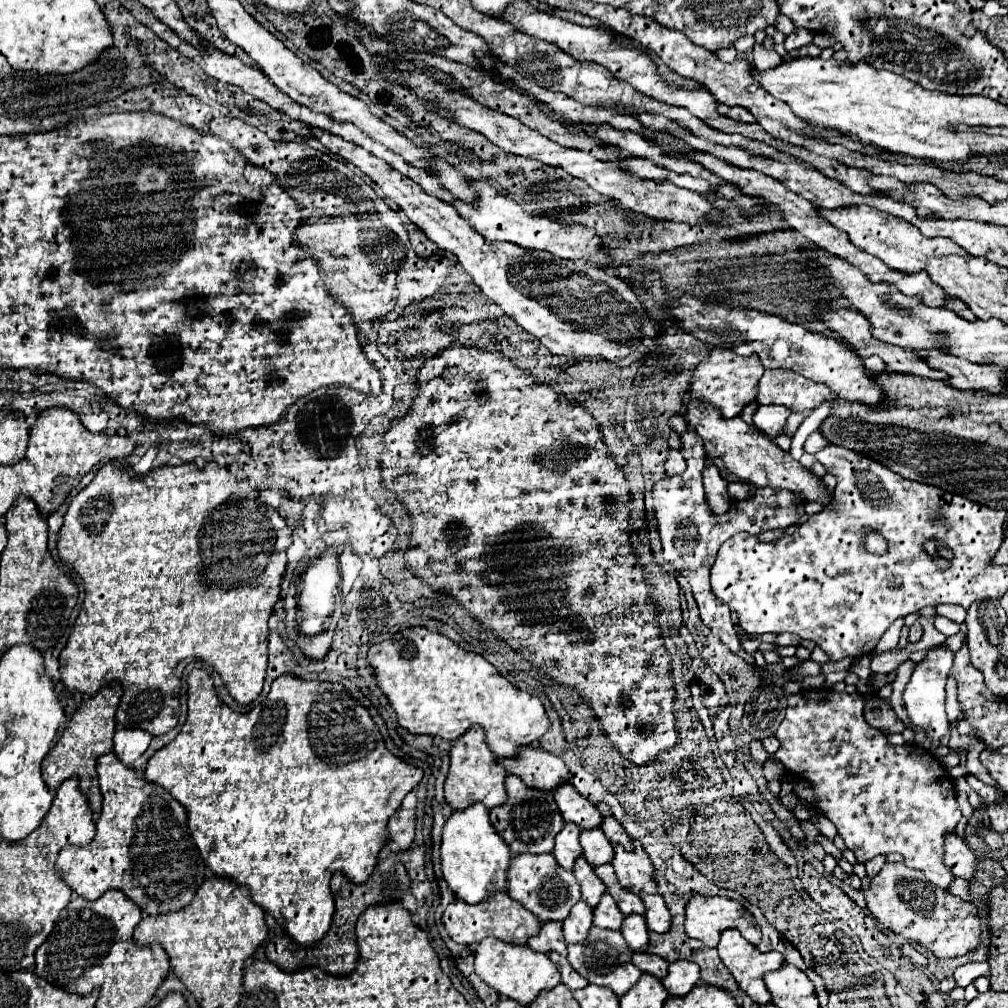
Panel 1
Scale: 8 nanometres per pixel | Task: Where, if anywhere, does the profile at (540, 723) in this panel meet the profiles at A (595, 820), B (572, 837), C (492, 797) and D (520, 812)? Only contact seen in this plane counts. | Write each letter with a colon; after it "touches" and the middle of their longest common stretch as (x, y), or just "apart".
A: apart
B: apart
C: touches (485, 738)
D: apart

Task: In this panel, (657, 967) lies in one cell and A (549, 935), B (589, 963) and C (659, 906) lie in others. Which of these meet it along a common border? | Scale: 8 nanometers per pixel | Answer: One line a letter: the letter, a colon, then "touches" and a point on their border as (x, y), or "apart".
A: apart
B: touches (634, 964)
C: apart

